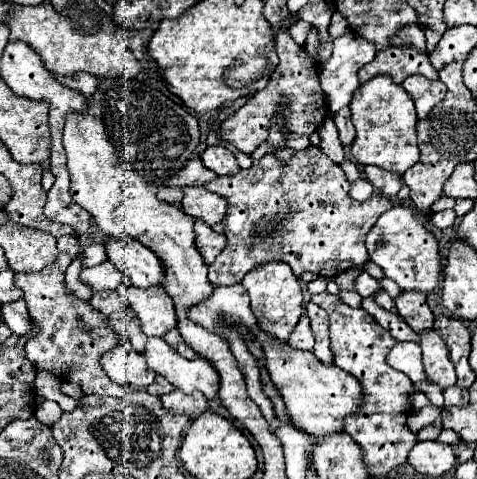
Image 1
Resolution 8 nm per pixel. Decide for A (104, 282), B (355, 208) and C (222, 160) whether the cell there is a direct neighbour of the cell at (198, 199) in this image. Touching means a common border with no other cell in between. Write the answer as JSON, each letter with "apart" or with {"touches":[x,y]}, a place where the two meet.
{"A":"apart","B":{"touches":[222,197]},"C":"apart"}

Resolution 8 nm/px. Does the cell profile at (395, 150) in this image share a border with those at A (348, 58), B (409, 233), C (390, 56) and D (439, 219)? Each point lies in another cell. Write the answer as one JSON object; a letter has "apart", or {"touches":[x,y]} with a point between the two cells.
{"A":{"touches":[352,95]},"B":"apart","C":{"touches":[382,75]},"D":"apart"}

